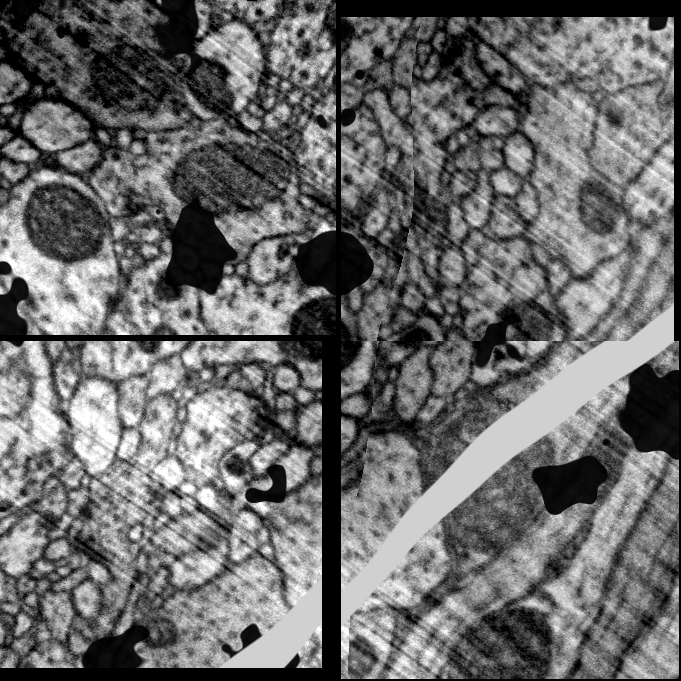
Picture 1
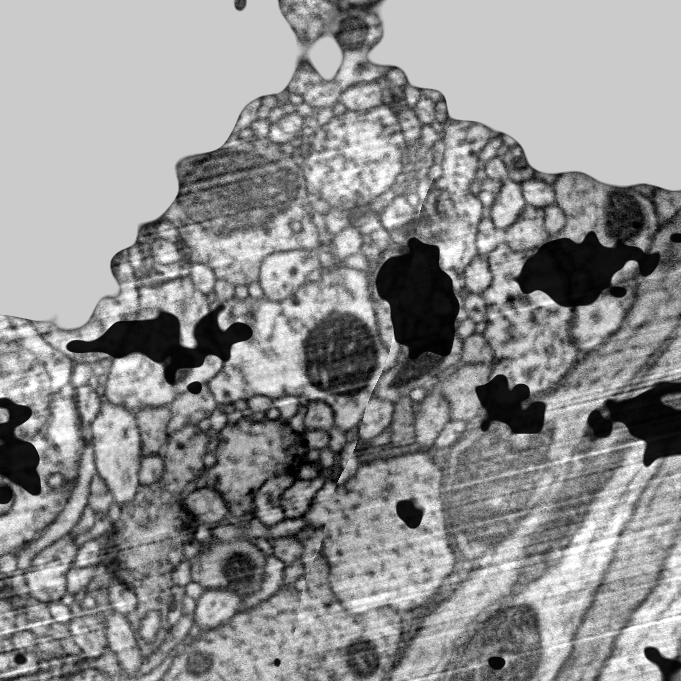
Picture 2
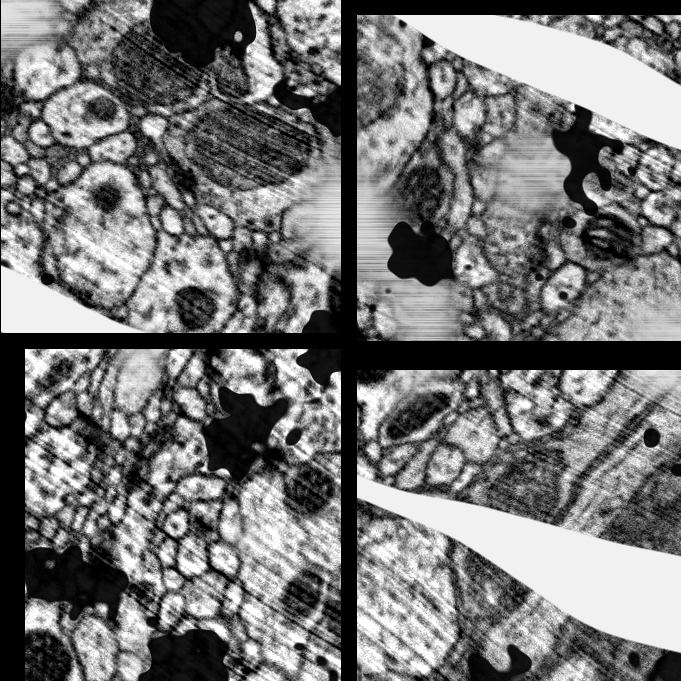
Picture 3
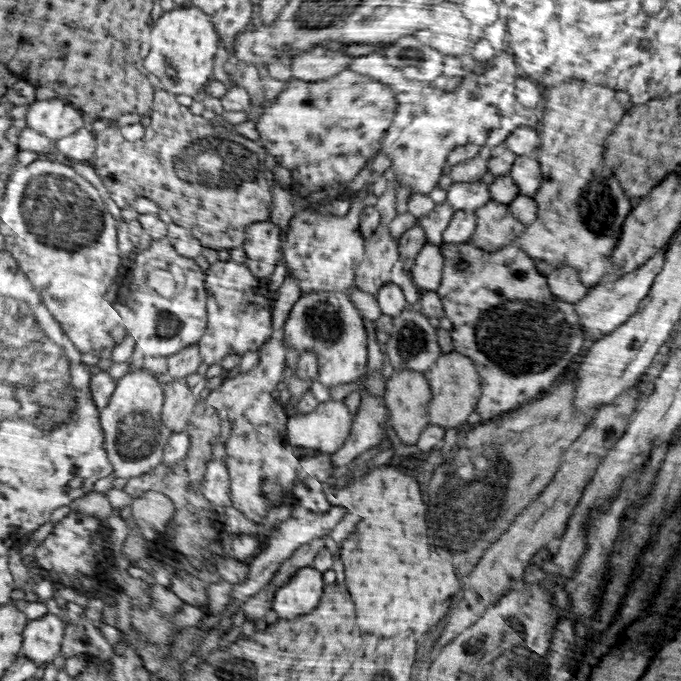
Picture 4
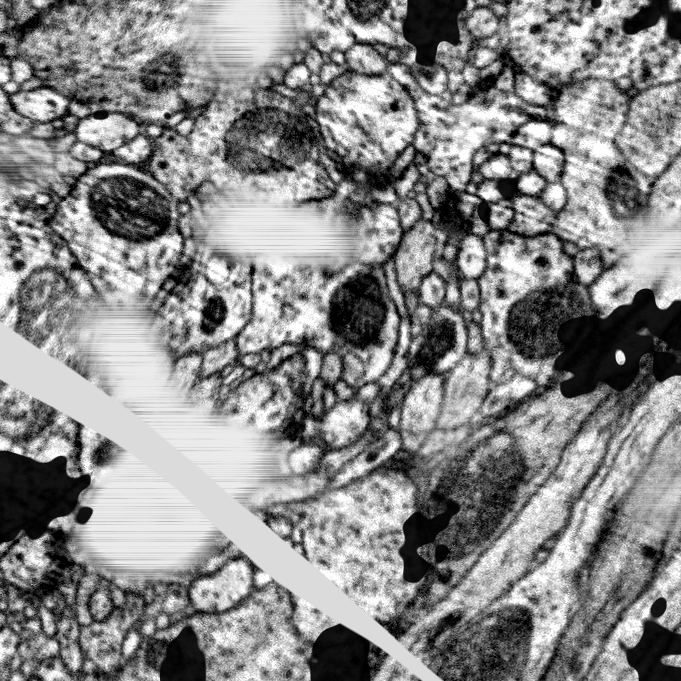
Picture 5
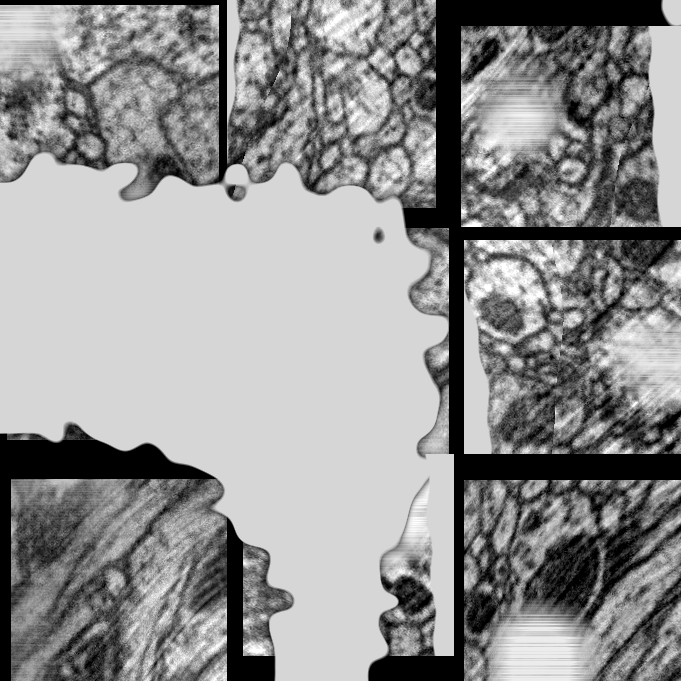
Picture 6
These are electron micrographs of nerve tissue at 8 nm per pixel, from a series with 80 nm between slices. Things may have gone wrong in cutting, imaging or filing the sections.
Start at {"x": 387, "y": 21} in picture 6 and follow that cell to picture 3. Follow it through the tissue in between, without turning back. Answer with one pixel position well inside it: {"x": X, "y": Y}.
{"x": 95, "y": 648}

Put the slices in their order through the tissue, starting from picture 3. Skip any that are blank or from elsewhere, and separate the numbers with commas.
3, 2, 1, 5, 4, 6

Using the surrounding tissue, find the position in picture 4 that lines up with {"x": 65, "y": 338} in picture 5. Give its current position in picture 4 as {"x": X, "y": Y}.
{"x": 35, "y": 369}

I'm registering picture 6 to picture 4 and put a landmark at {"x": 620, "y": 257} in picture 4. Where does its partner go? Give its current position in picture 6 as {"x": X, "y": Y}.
{"x": 667, "y": 487}

